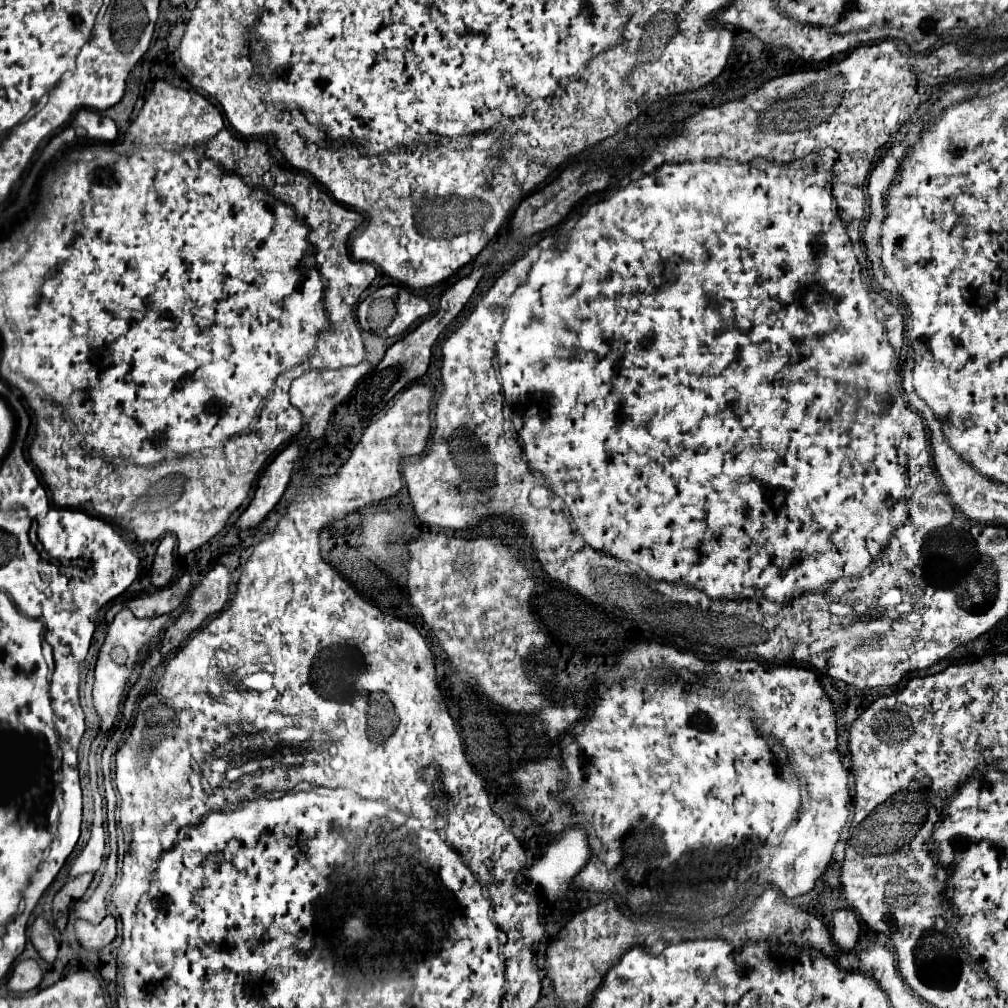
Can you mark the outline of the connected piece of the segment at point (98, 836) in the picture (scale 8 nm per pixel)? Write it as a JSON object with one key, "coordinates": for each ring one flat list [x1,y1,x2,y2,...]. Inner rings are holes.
{"coordinates":[[96,793,94,795,94,815,91,824,91,837,87,846,83,848,81,856,71,866,71,878,83,874,83,872,97,872,105,858,106,835,103,830,102,800,103,797]]}

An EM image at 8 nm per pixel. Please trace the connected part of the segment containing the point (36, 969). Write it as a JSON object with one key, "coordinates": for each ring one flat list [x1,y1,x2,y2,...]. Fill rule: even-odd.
{"coordinates":[[27,958,27,960,21,960,13,968,7,980,7,988,11,992,29,992,41,984,41,978,43,978,43,972,41,972,39,962,33,958]]}

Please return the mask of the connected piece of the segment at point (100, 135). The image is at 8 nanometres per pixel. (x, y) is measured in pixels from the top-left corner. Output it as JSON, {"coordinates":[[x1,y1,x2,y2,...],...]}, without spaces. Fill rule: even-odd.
{"coordinates":[[79,110,79,114,75,116,75,126,85,128,87,136,93,140,115,140,117,138,117,126,111,118,95,114,91,110]]}

